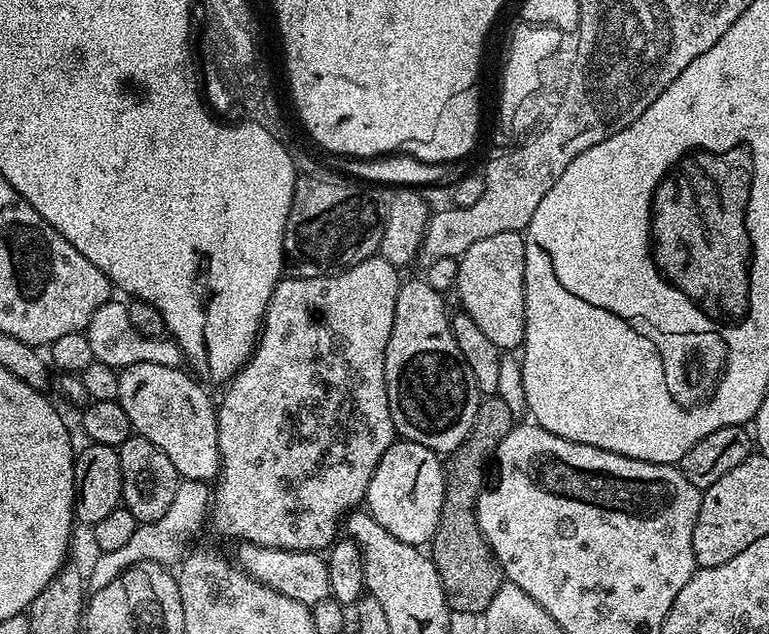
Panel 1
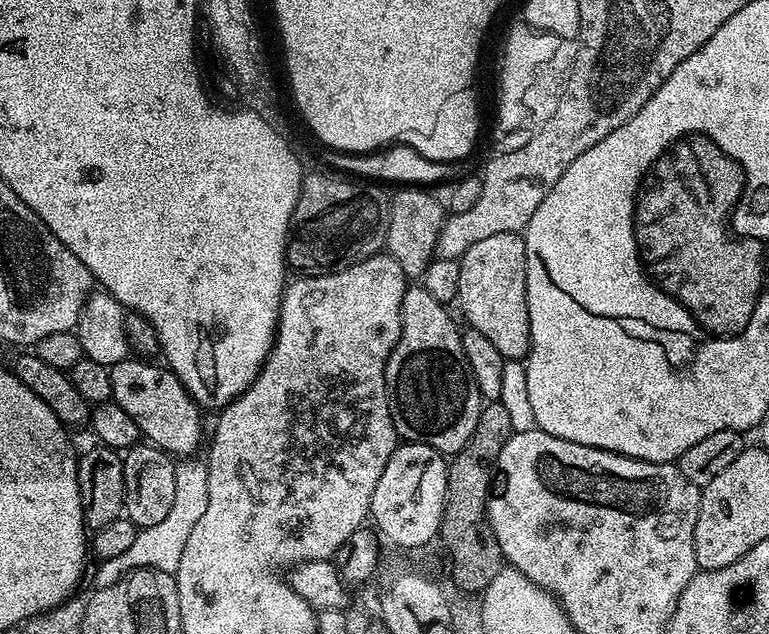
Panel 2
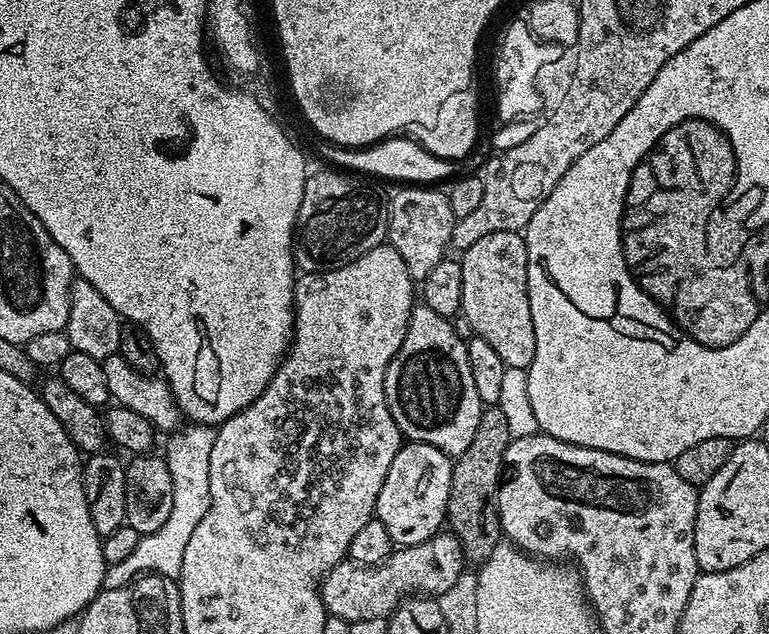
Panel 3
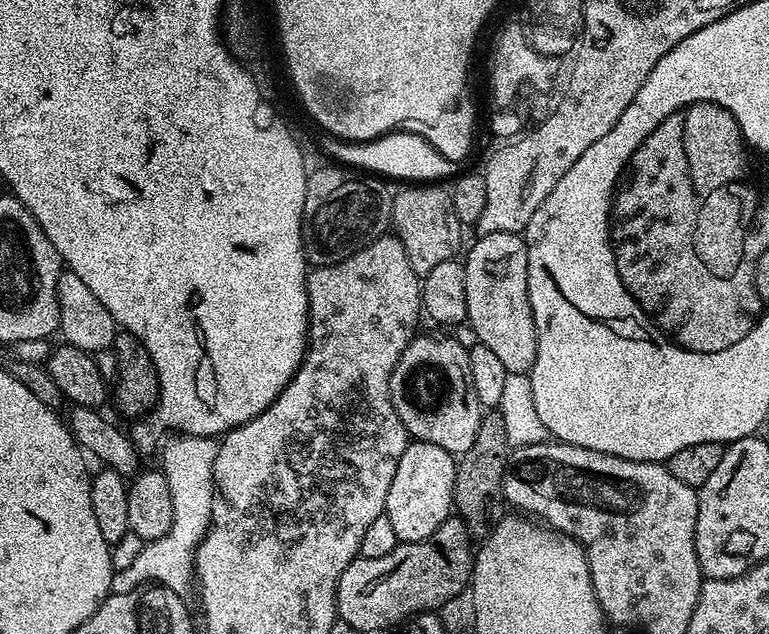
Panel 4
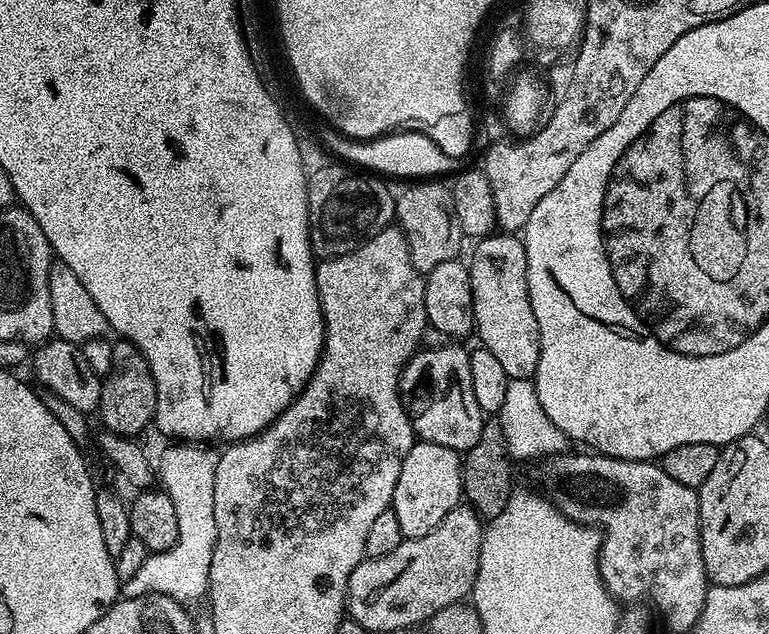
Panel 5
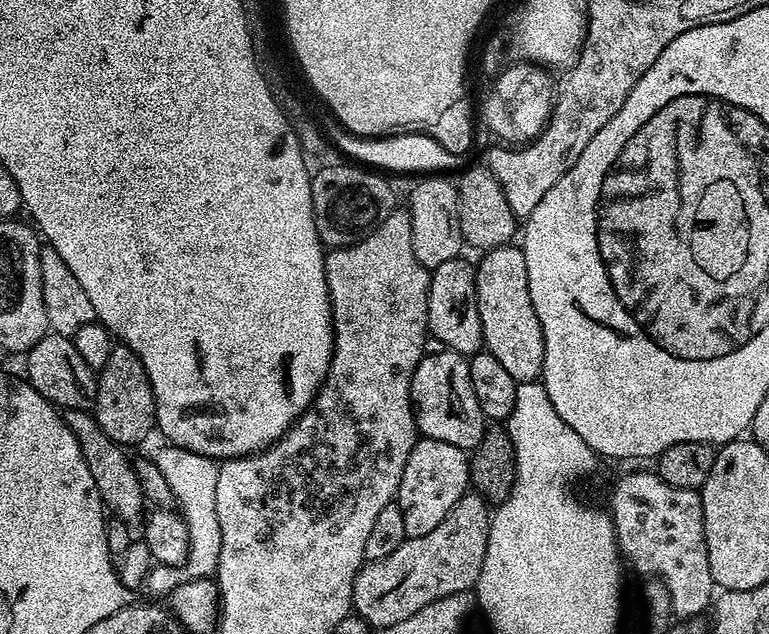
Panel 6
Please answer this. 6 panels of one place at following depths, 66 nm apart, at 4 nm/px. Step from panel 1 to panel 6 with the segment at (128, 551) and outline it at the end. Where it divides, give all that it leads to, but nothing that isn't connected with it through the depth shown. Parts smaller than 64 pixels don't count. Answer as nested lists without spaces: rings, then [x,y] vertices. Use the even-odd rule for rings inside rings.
[[[164,446],[160,453],[155,453],[154,459],[158,470],[162,470],[162,474],[166,477],[166,483],[170,486],[179,511],[184,517],[193,549],[219,549],[220,527],[218,526],[218,510],[214,506],[220,473],[217,461],[175,446]]]

